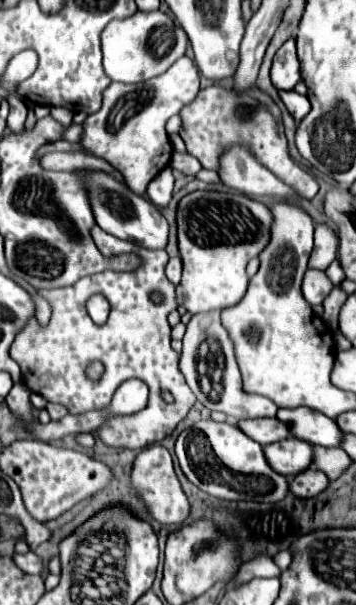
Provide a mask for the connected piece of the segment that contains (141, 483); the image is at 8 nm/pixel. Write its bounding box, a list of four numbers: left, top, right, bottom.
[131,443,191,525]

